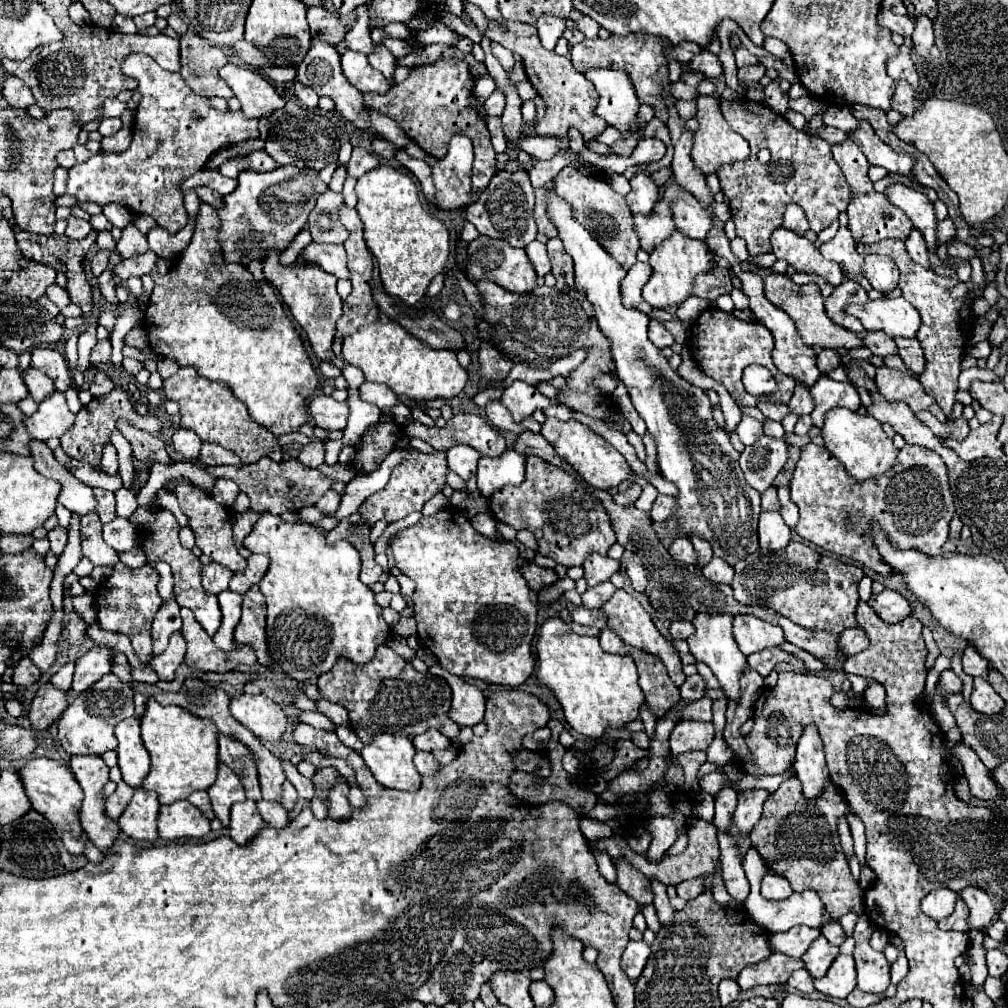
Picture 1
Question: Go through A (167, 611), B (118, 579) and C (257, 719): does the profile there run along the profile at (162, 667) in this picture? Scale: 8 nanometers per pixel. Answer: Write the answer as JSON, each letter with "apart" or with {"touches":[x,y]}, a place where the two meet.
{"A":{"touches":[167,642]},"B":{"touches":[155,672]},"C":"apart"}

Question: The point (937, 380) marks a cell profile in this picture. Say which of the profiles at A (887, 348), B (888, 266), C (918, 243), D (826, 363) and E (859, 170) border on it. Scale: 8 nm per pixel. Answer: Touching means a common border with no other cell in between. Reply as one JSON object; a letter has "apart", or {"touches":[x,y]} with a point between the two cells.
{"A":"apart","B":{"touches":[892,259]},"C":{"touches":[914,260]},"D":"apart","E":{"touches":[880,239]}}

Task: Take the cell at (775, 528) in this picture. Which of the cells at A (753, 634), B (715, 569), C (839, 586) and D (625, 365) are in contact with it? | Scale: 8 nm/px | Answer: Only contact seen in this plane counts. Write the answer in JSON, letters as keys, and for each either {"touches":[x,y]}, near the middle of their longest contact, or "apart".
{"A":"apart","B":"apart","C":{"touches":[776,549]},"D":{"touches":[757,530]}}

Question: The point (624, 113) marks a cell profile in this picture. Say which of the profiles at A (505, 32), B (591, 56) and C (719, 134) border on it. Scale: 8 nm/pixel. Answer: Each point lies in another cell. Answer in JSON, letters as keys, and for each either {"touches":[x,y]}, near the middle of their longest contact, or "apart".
{"A":{"touches":[598,98]},"B":{"touches":[618,69]},"C":"apart"}

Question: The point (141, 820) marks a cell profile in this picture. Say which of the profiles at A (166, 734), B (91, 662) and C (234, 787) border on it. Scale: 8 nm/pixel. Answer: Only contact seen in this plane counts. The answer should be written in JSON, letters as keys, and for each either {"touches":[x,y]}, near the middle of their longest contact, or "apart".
{"A":{"touches":[152,791]},"B":"apart","C":"apart"}

